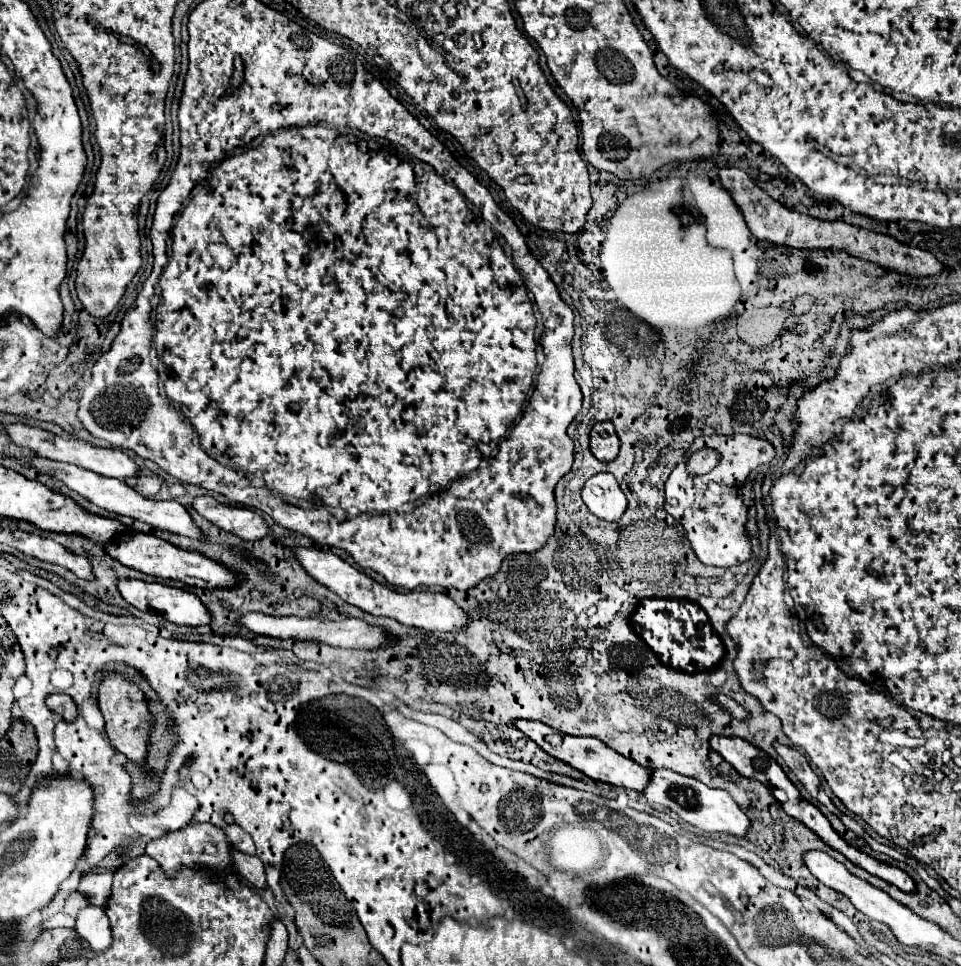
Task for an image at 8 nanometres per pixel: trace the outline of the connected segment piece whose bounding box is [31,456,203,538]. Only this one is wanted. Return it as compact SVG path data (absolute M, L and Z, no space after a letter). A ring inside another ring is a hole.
M33 456L31 458L31 468L35 468L39 474L47 474L47 476L53 476L57 480L61 480L63 484L67 484L71 490L75 490L77 494L81 494L83 498L87 498L89 502L113 512L113 514L119 514L119 516L129 516L129 518L137 518L141 522L147 522L155 528L161 528L161 530L169 530L173 534L183 534L183 536L189 536L189 538L201 538L201 530L195 526L193 518L189 516L189 512L179 504L179 502L173 502L173 500L167 500L167 502L159 502L159 500L149 500L141 494L137 494L129 484L125 484L123 480L117 480L117 478L107 478L107 476L99 476L95 472L89 472L85 468L79 468L75 464L65 464L65 462L53 462L49 458L41 458L41 456Z

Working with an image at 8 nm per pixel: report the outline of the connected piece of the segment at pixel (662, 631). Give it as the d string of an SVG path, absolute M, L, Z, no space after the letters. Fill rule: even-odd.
M645 598L631 616L630 623L661 663L689 673L704 670L696 665L697 658L694 656L702 652L699 645L701 627L710 624L706 613L698 604L688 600L680 602L676 599Z

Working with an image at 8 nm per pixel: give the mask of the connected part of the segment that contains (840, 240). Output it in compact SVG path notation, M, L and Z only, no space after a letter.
M721 168L719 178L721 178L723 188L731 194L737 208L741 210L751 234L757 236L759 240L785 244L785 246L791 246L791 248L841 248L841 250L845 250L845 252L849 252L857 258L871 260L871 262L877 262L877 264L881 264L889 270L909 274L909 276L917 276L917 278L935 276L935 274L943 272L941 262L931 252L901 244L891 236L875 234L875 232L845 224L845 222L817 220L813 216L799 214L795 210L787 210L783 204L769 198L761 188L757 188L757 184L739 168Z

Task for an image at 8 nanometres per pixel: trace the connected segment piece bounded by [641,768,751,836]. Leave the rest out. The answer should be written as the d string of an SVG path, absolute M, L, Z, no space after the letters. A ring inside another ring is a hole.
M653 768L649 784L645 786L645 790L641 794L647 798L647 802L661 804L661 806L669 808L681 820L685 820L687 824L693 824L693 826L697 826L699 830L705 830L705 832L727 832L727 834L733 834L733 836L745 836L745 832L751 824L747 814L733 802L733 798L725 790L709 788L709 786L701 784L699 780L681 776L673 770Z

